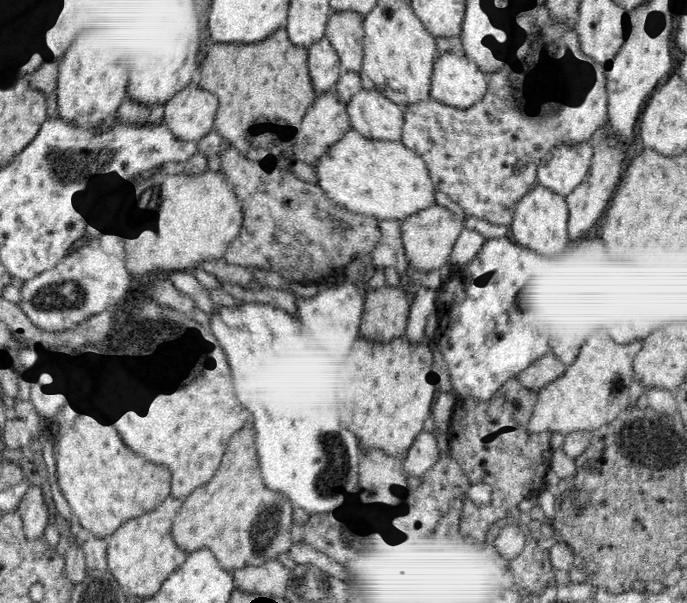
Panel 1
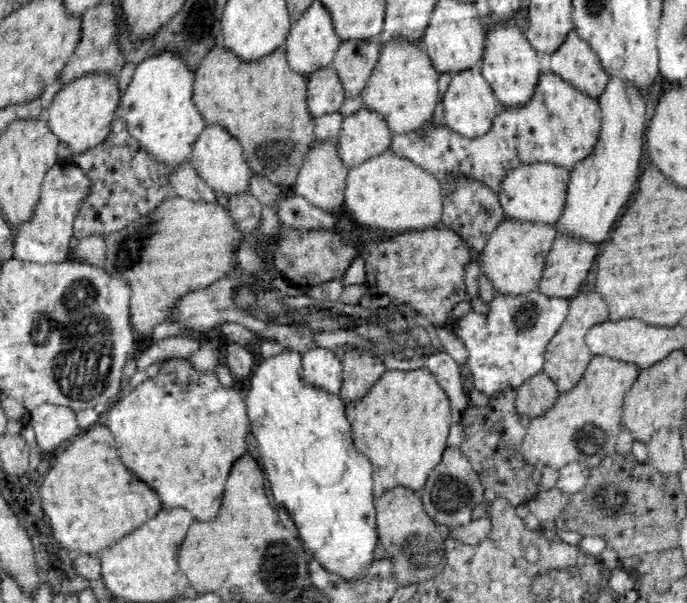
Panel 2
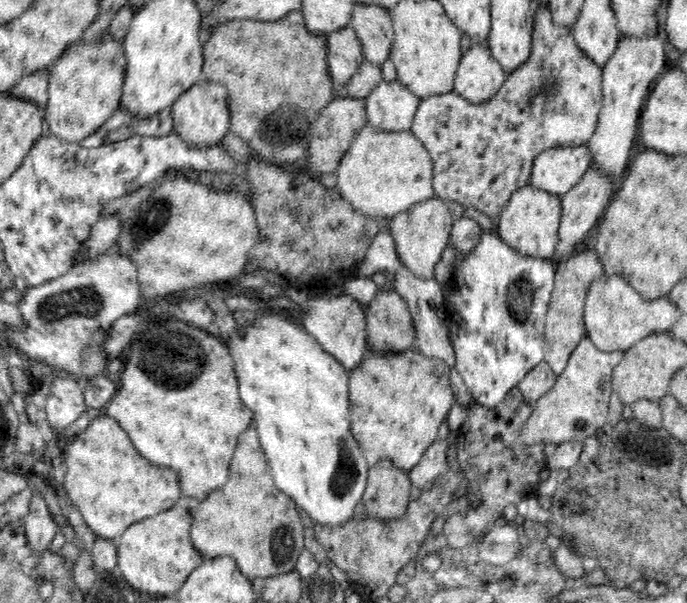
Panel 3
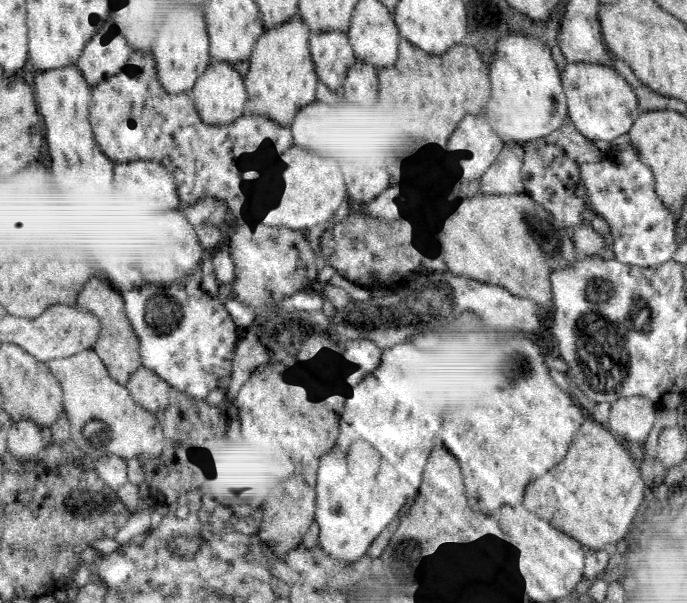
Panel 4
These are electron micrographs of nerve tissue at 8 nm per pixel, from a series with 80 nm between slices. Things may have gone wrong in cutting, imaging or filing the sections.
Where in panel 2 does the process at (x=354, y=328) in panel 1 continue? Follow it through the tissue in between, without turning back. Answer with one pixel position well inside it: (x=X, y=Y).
(x=321, y=368)

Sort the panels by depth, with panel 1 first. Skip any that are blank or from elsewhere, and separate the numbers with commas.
1, 3, 4, 2

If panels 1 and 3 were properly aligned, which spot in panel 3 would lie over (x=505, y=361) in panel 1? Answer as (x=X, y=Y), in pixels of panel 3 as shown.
(x=508, y=365)

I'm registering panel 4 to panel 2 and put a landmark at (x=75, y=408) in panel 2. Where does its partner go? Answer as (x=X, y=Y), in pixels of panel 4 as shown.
(x=611, y=408)

